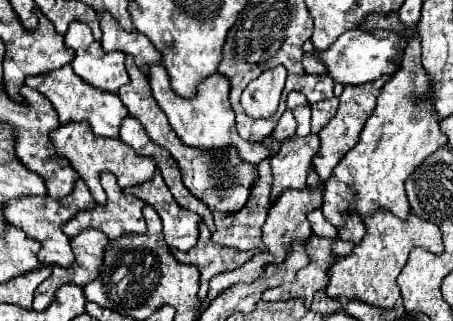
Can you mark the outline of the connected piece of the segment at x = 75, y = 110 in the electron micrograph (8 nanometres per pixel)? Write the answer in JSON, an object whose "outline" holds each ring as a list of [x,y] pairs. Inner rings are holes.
{"outline":[[[64,65],[62,69],[46,73],[46,75],[28,77],[26,85],[32,87],[32,89],[38,89],[42,95],[46,95],[50,99],[50,103],[54,105],[54,109],[56,109],[62,125],[86,121],[96,135],[120,137],[120,125],[122,125],[124,117],[128,115],[128,111],[124,109],[120,97],[114,95],[114,93],[108,93],[108,91],[100,91],[96,87],[90,87],[88,83],[84,83],[74,73],[74,69],[70,65]]]}

